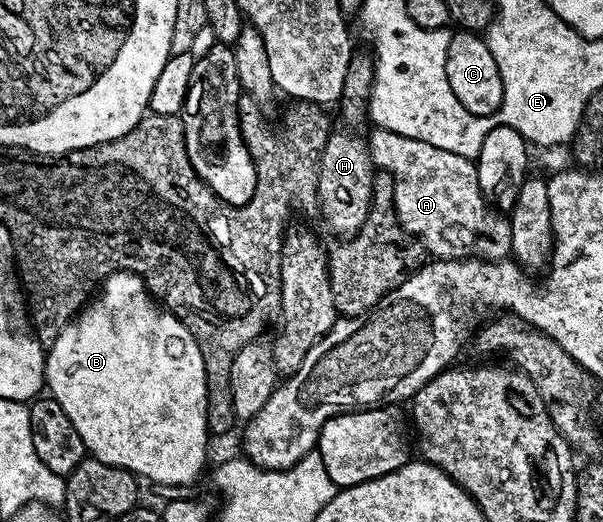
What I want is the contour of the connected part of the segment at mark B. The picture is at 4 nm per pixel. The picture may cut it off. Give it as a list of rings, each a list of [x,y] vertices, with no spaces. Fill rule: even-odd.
[[[117,271],[104,278],[95,296],[68,322],[68,326],[61,331],[58,339],[54,339],[52,344],[47,346],[44,380],[47,392],[58,403],[58,407],[66,411],[70,423],[74,423],[74,431],[82,435],[84,448],[91,456],[102,463],[110,463],[114,467],[124,469],[127,473],[134,473],[137,478],[144,480],[145,477],[148,481],[157,481],[160,485],[188,485],[191,481],[199,479],[200,472],[208,461],[208,437],[210,438],[206,363],[202,359],[202,351],[194,335],[190,335],[190,331],[175,315],[158,304],[156,298],[144,286],[143,277],[136,273]]]

